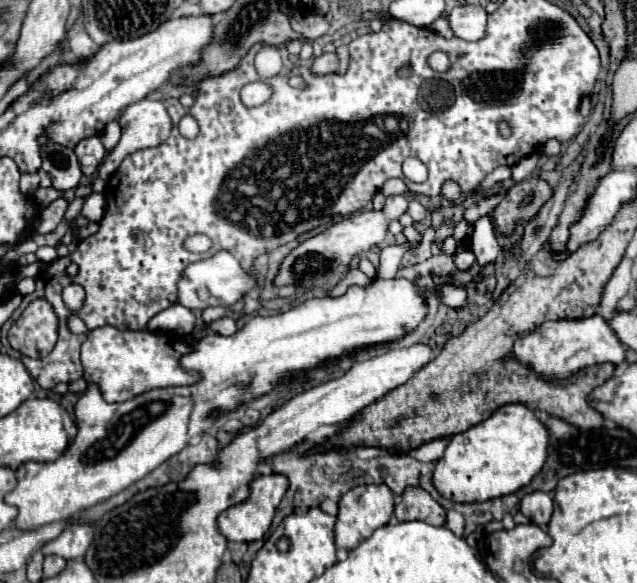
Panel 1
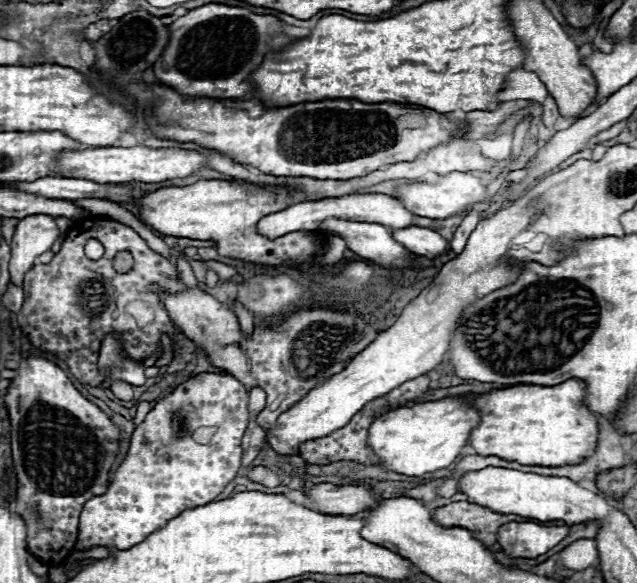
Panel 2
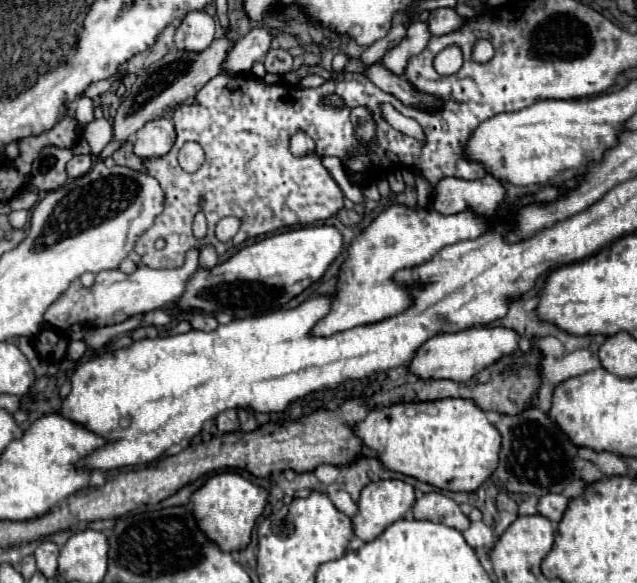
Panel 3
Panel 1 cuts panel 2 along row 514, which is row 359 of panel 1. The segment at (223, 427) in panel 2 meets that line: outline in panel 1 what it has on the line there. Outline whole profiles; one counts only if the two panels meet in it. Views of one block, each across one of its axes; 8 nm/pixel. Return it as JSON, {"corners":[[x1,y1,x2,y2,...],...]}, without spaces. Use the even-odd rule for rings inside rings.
{"corners":[[104,326,88,332,88,338,82,344,80,360,84,366,84,380,96,382,106,402,124,402,152,388,188,386,198,382,198,374,188,374,180,368,180,356,182,354,172,348,172,340,164,334,154,334,150,330,118,330,114,326]]}

